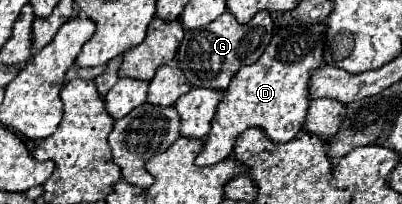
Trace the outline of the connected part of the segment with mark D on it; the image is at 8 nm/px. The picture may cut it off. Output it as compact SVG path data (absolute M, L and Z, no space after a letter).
M307 24L307 28L277 32L255 64L239 68L217 106L211 130L195 158L197 166L213 166L229 158L235 138L253 126L265 130L265 136L275 144L285 144L301 132L303 116L307 116L309 108L309 72L323 66L323 32L325 24Z

